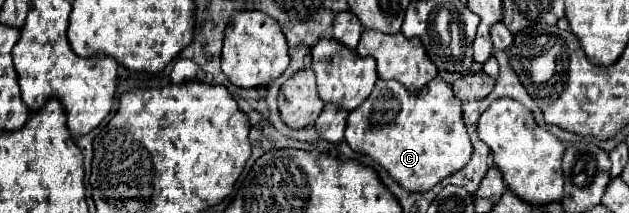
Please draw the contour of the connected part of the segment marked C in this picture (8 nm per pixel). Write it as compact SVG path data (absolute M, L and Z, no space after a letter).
M441 76L431 80L419 94L407 92L403 84L397 84L395 80L377 80L371 96L357 110L349 112L345 142L351 146L351 150L373 158L407 192L427 192L443 178L465 168L471 158L471 140L463 124L461 104L463 102L453 96L451 86Z

